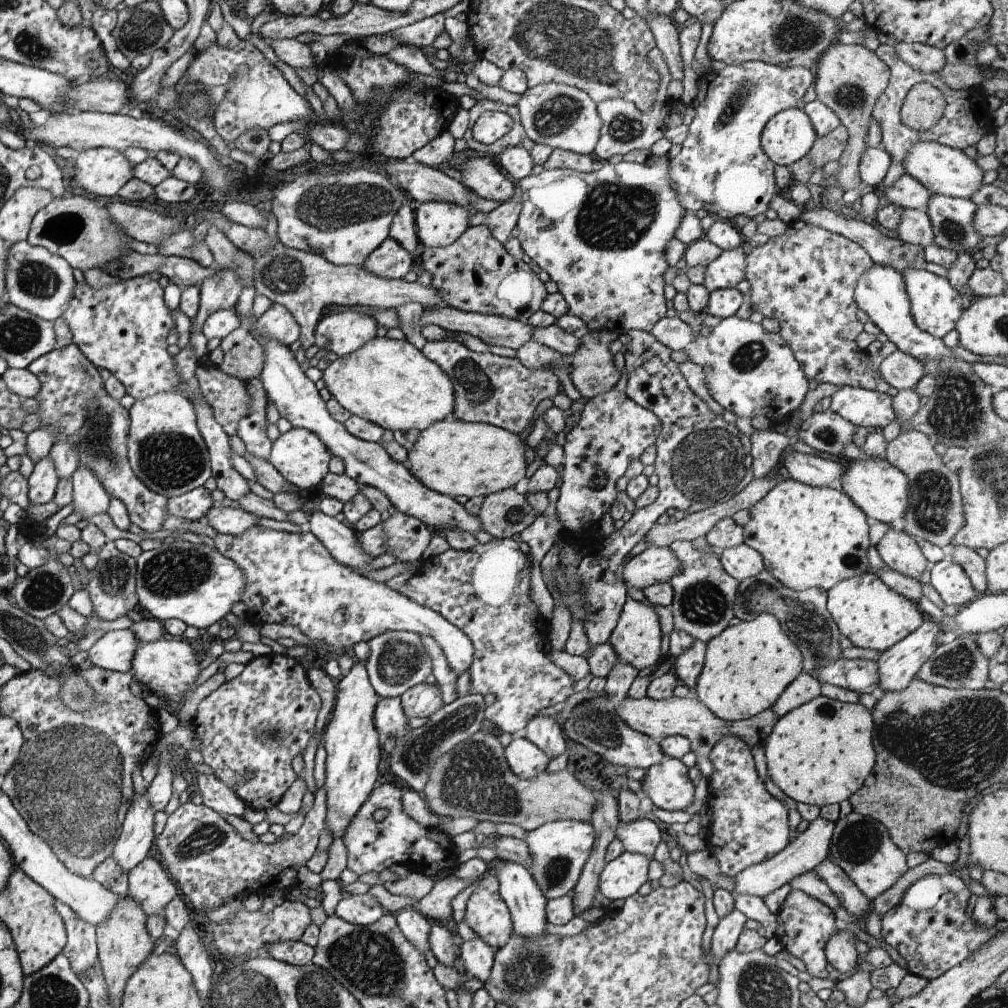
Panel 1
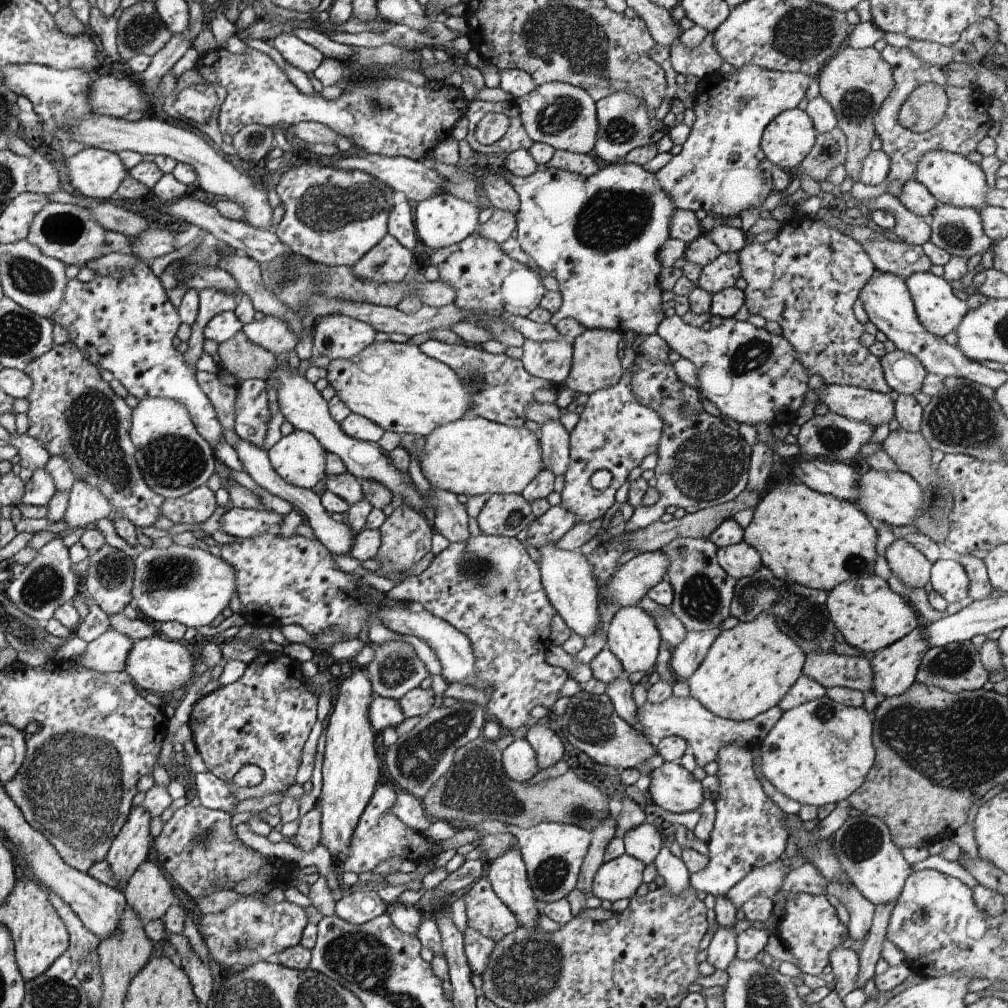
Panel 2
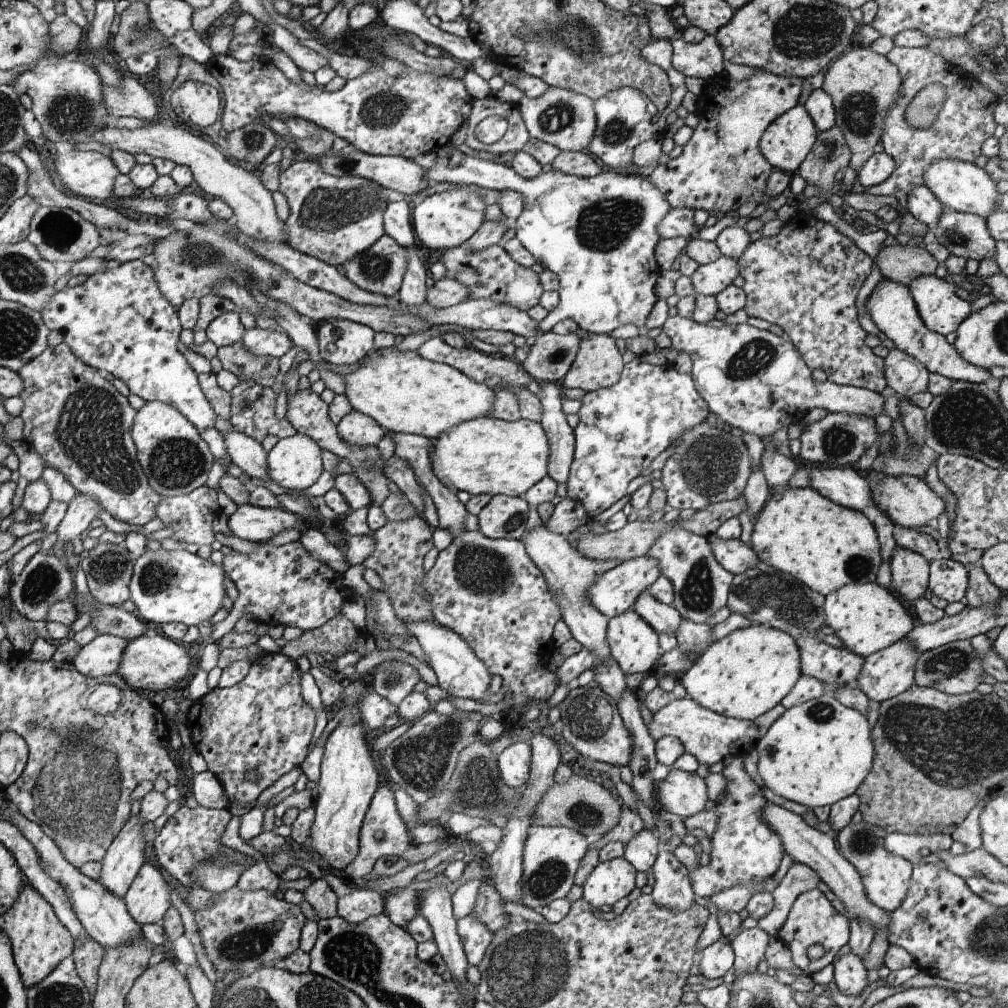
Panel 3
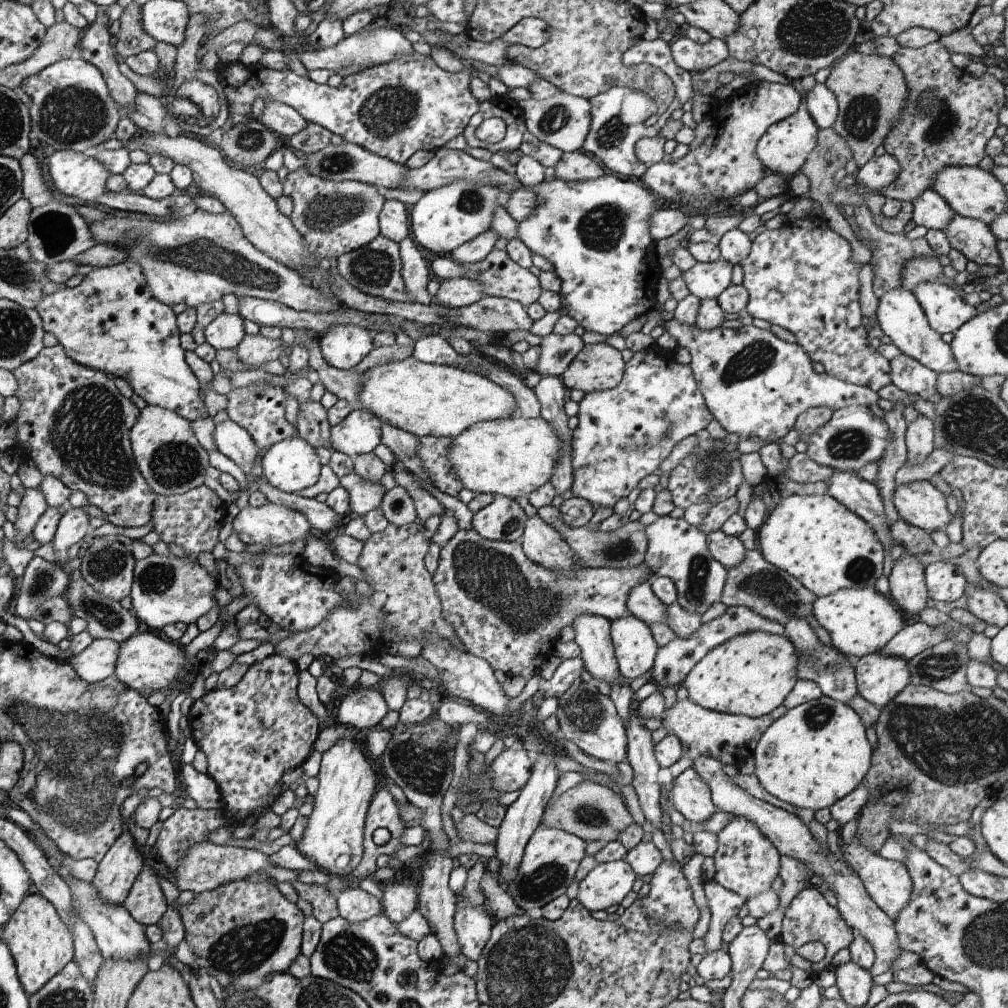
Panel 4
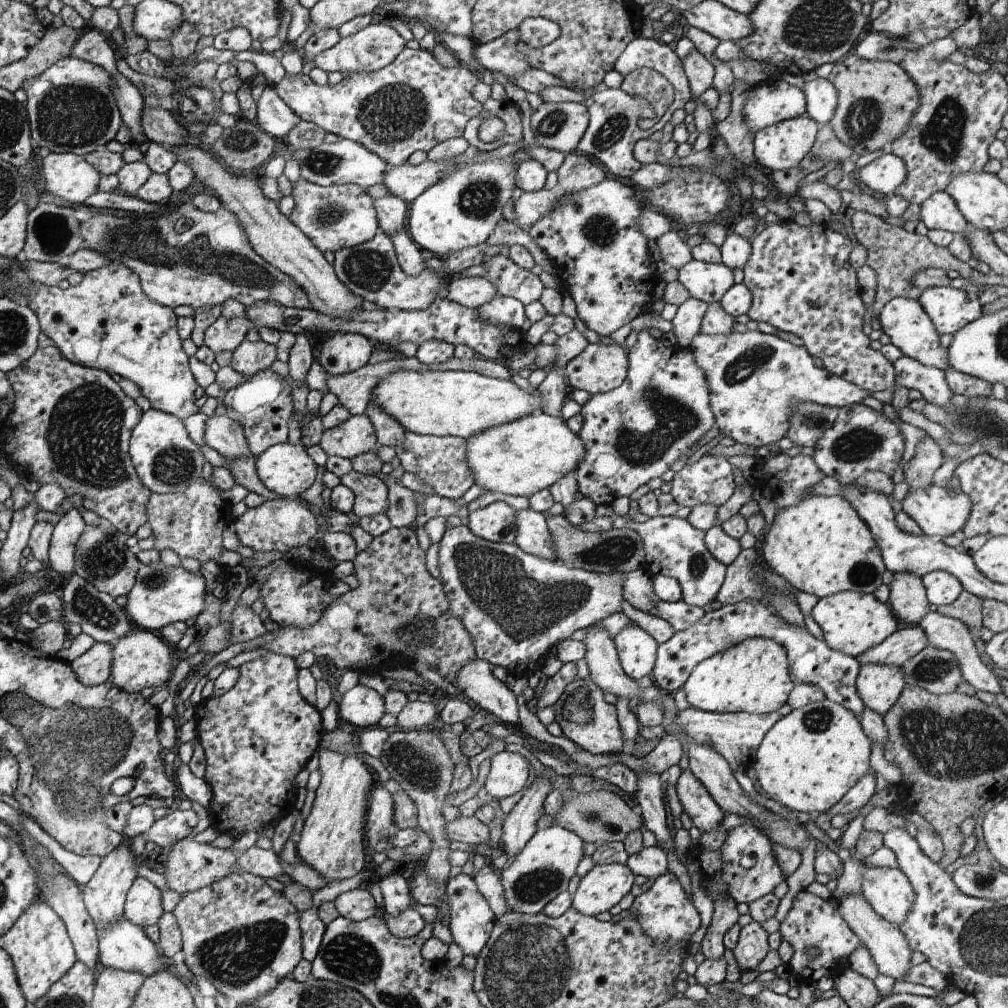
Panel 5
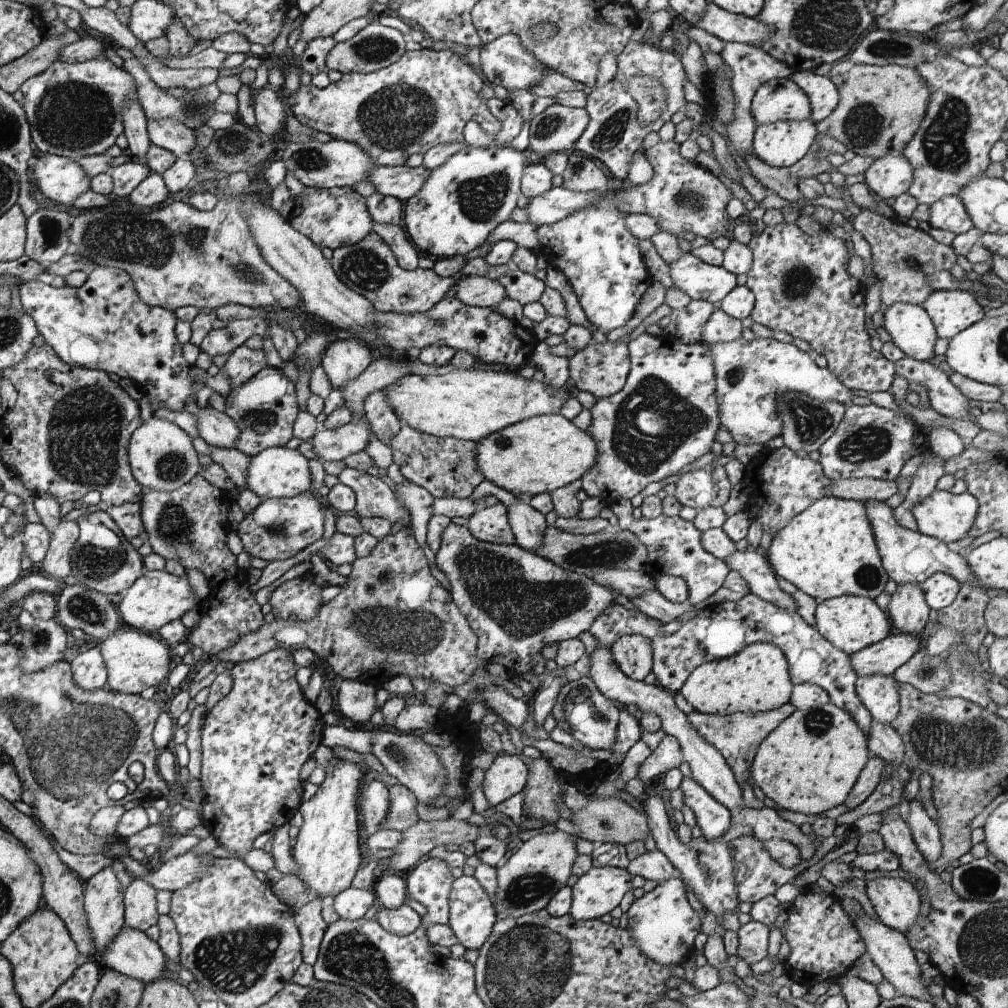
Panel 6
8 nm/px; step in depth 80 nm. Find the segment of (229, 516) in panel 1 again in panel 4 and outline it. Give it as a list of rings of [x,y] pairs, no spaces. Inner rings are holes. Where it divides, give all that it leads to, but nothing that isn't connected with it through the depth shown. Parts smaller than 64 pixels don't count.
[[[284,505],[246,506],[233,520],[233,529],[244,544],[293,543],[310,536],[309,519]]]

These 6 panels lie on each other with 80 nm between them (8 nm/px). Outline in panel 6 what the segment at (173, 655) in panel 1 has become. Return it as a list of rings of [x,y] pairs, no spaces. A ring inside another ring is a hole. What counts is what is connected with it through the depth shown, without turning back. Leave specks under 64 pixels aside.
[[[123,627],[98,644],[107,668],[107,686],[119,693],[141,693],[150,686],[156,687],[170,672],[170,652],[150,634],[140,634],[134,628]]]

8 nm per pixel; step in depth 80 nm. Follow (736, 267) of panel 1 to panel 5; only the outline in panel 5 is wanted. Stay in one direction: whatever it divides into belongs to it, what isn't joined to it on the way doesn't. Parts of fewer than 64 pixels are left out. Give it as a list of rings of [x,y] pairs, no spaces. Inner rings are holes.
[[[692,259],[679,269],[678,281],[686,287],[690,297],[707,302],[719,302],[734,285],[732,269],[722,261],[705,263]]]

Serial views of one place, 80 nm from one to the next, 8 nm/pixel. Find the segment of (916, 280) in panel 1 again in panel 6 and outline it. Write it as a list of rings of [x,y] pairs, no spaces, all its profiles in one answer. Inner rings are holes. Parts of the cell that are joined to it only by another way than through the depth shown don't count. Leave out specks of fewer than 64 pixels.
[[[948,289],[932,291],[923,302],[940,338],[954,338],[966,327],[984,319],[984,308],[969,291]]]

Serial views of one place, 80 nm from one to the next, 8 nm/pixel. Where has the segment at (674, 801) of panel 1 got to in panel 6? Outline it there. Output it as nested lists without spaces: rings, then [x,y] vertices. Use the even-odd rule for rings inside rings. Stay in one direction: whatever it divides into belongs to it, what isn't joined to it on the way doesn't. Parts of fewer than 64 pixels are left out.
[[[684,776],[680,788],[683,804],[694,812],[697,825],[707,841],[722,836],[730,828],[731,810],[717,801],[701,784],[690,776]]]

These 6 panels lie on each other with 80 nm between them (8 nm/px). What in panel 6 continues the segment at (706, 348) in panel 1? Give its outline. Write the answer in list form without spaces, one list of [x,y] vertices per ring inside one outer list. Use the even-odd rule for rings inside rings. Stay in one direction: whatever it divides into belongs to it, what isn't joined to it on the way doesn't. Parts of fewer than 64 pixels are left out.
[[[738,337],[730,342],[706,344],[715,368],[715,393],[721,428],[728,430],[737,444],[762,444],[781,436],[783,424],[777,399],[786,393],[800,393],[819,401],[836,401],[847,406],[855,397],[826,367],[817,366],[812,354],[793,343],[774,338],[750,340]]]

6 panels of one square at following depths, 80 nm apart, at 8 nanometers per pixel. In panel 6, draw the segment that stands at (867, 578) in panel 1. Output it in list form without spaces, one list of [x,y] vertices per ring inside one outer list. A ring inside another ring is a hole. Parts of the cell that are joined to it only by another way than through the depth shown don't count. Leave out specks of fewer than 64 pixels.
[[[840,595],[824,599],[815,608],[815,628],[832,646],[849,655],[884,640],[894,628],[891,619],[878,607],[873,598],[858,595]]]

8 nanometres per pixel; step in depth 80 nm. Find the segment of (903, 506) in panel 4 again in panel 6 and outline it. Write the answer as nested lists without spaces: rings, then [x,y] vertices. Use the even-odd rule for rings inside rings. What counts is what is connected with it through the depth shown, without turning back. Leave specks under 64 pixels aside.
[[[939,489],[910,508],[918,531],[946,544],[966,536],[978,509],[978,501],[968,491],[953,494]]]

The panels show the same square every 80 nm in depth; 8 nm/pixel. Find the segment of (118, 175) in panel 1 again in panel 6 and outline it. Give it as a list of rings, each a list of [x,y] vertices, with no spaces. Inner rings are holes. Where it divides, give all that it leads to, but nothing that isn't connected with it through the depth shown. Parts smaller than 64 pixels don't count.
[[[39,154],[34,163],[38,188],[46,198],[72,205],[82,193],[90,191],[91,180],[76,160],[55,154]]]

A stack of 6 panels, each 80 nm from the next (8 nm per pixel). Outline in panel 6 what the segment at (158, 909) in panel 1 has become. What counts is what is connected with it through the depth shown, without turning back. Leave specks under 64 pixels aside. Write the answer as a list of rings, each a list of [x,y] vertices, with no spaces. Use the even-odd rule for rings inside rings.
[[[138,879],[125,894],[125,927],[146,932],[158,922],[156,890],[146,879]]]

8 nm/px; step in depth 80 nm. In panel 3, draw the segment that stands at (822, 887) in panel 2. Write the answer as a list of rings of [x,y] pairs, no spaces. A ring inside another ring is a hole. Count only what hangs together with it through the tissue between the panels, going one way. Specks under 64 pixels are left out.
[[[794,862],[773,890],[774,908],[770,914],[758,921],[758,927],[770,936],[778,936],[796,897],[806,891],[816,889],[820,881],[822,880],[819,874],[813,868],[804,863]]]

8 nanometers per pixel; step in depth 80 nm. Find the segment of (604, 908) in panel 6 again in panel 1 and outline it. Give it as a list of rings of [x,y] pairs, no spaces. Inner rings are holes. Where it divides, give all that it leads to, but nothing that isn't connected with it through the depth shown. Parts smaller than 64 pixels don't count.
[[[626,850],[607,862],[599,876],[600,896],[624,900],[637,893],[638,888],[648,880],[650,862],[645,854]]]

